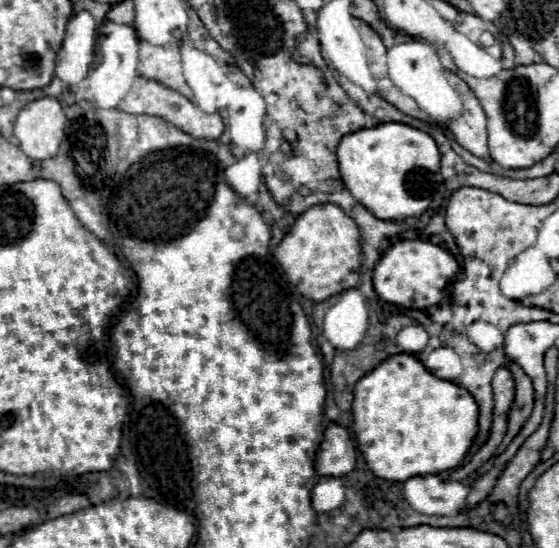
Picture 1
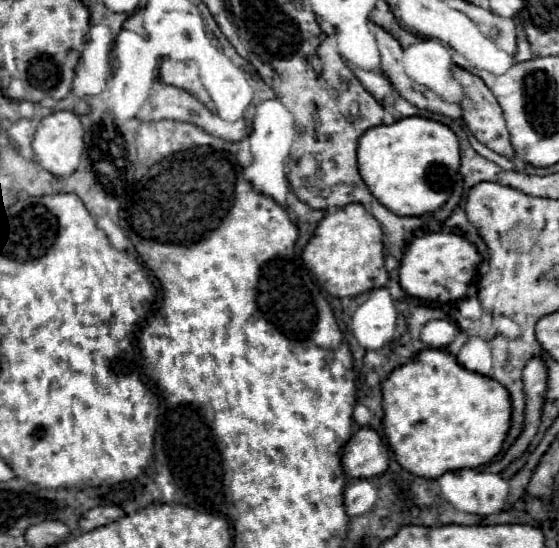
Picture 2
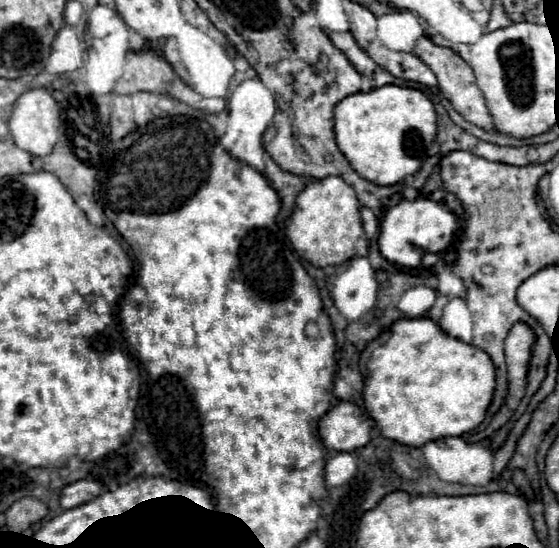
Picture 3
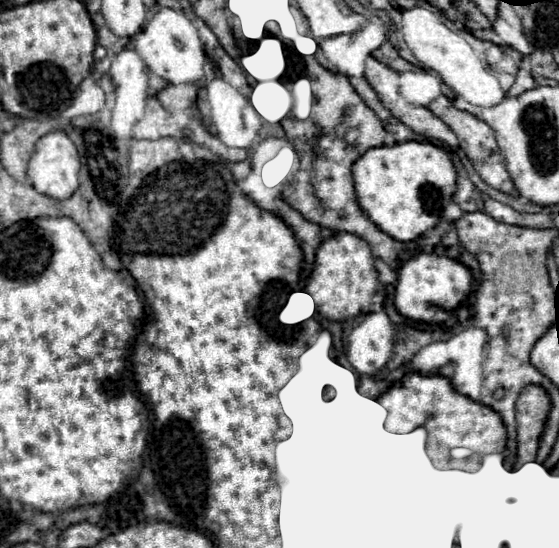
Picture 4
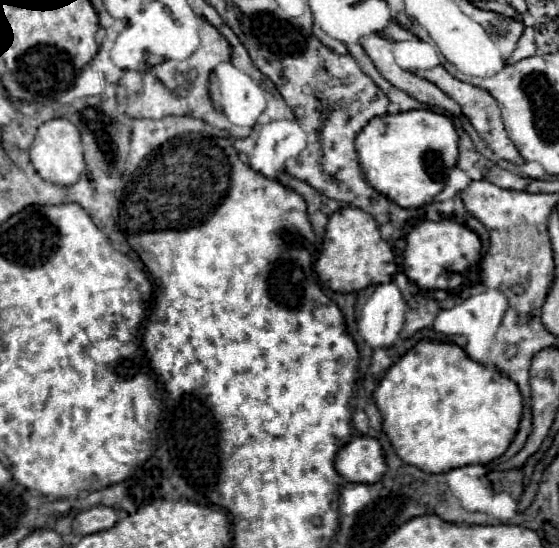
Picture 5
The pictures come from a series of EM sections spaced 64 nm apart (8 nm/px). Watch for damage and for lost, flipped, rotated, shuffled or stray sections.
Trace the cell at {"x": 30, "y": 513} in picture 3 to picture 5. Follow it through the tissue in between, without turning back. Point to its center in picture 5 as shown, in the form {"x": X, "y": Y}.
{"x": 41, "y": 545}

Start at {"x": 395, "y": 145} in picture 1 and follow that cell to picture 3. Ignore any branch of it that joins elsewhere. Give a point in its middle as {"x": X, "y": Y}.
{"x": 385, "y": 134}

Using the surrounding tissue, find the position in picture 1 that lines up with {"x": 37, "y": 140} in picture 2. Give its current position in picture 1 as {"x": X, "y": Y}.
{"x": 17, "y": 127}

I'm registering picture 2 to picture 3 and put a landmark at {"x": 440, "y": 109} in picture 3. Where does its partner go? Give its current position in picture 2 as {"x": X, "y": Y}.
{"x": 464, "y": 139}

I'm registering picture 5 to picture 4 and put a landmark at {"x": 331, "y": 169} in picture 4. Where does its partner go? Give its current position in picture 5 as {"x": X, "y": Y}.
{"x": 335, "y": 143}

